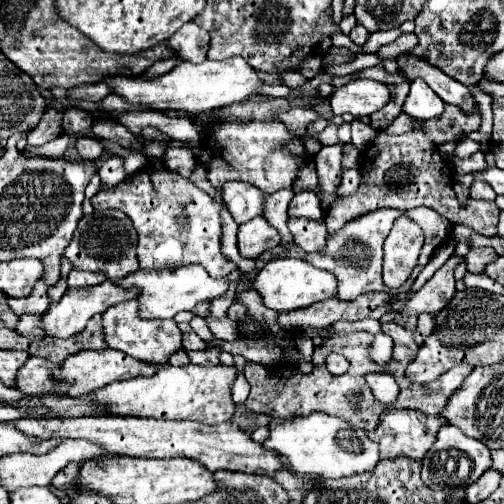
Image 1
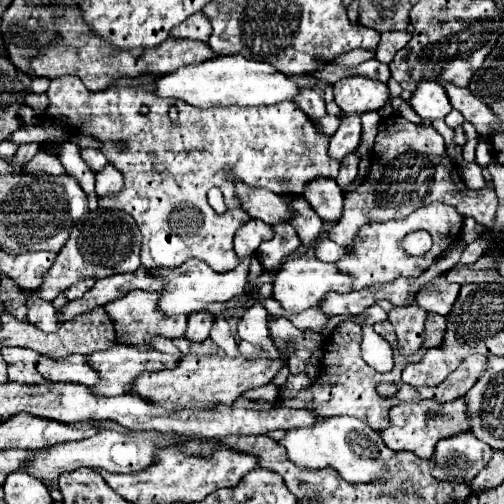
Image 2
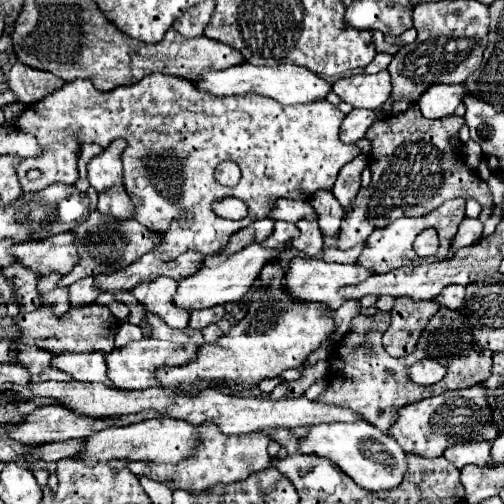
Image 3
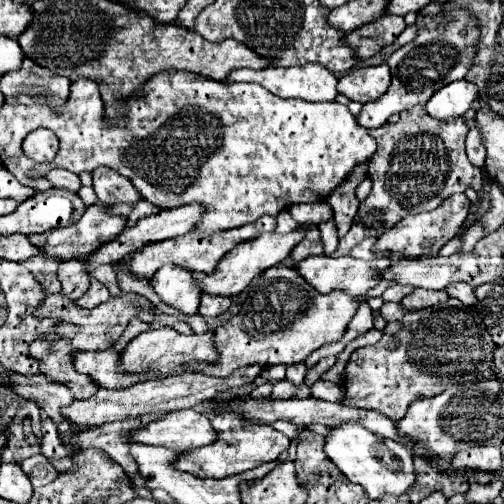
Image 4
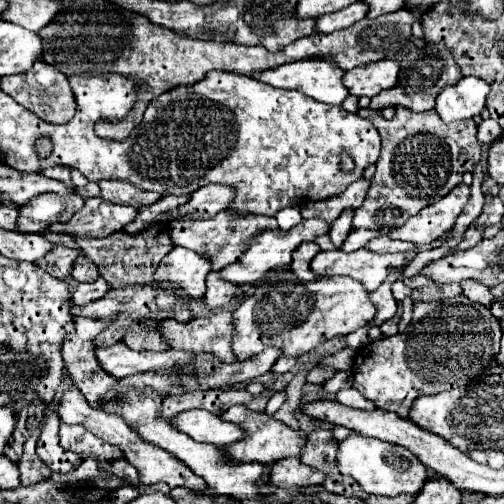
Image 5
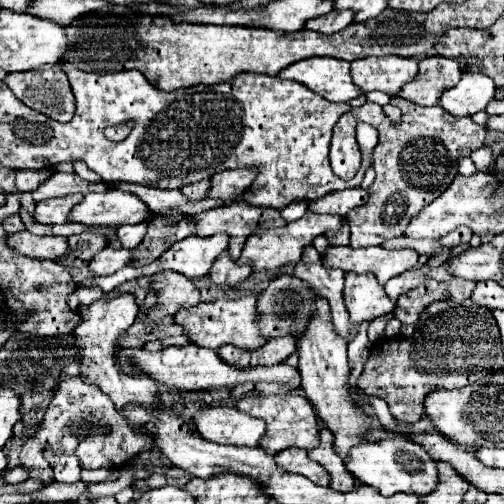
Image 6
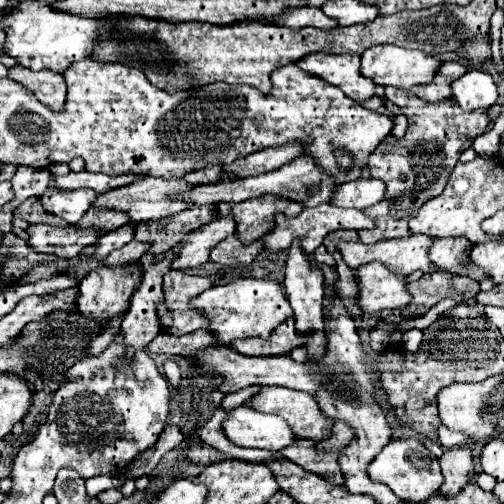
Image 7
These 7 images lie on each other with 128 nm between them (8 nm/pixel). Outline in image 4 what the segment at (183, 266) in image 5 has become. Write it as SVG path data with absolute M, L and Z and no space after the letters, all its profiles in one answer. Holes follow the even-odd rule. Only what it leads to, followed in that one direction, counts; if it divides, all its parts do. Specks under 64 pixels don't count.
M160 268L160 272L152 276L150 286L164 304L186 316L196 314L200 292L192 288L192 272L184 272L182 268Z

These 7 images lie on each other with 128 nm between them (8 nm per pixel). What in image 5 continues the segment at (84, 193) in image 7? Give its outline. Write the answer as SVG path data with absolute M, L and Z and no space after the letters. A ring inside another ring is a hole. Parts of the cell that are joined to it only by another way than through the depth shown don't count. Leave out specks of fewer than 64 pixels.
M40 194L20 206L16 232L44 232L54 222L68 222L80 208L84 200L78 194Z

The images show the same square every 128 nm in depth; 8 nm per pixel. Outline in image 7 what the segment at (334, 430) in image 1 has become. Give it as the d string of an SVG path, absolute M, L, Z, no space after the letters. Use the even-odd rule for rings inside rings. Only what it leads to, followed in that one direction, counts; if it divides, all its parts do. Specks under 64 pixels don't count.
M390 440L382 452L368 464L368 476L374 482L386 484L398 498L410 502L422 502L434 494L442 486L442 472L438 466L438 458L420 444L420 440Z

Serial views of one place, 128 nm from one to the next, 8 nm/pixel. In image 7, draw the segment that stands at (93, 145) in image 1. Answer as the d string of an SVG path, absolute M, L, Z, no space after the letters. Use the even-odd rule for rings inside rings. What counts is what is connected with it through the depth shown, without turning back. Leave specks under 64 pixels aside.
M298 156L296 160L284 164L282 168L268 172L268 174L260 174L260 176L252 176L248 180L232 180L232 182L218 182L218 184L208 184L208 186L196 186L180 196L172 196L176 200L188 200L196 206L216 206L220 202L228 202L228 204L238 204L250 198L258 198L264 194L274 194L286 200L296 200L302 202L304 206L312 208L324 202L330 202L330 196L334 192L334 184L330 176L324 176L324 172L320 172L320 168L316 168L316 162L310 156Z

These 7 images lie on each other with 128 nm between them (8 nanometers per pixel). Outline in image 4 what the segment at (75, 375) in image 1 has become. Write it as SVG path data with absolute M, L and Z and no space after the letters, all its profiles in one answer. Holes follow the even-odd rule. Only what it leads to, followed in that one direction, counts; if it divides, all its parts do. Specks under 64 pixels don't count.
M168 326L158 330L148 330L136 336L132 342L128 342L128 346L122 350L118 360L118 372L140 374L142 376L140 380L154 380L160 376L176 374L180 372L180 368L186 370L186 364L190 362L214 362L216 350L212 344L212 336L214 336L212 330L206 334L190 334L190 336L184 336Z

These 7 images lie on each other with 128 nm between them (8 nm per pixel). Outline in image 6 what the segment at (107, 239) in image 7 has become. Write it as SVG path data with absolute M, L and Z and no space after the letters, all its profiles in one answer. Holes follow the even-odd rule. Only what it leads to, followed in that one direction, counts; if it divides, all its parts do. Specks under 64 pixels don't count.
M148 220L140 222L140 224L132 224L132 226L120 226L116 230L116 234L118 234L118 240L122 242L124 248L136 248L144 238L146 228L148 228Z

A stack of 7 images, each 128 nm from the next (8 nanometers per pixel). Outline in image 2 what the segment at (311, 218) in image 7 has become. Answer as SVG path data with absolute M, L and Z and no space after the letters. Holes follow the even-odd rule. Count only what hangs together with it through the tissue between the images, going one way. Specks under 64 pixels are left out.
M250 256L240 260L240 264L234 270L222 274L212 272L212 268L208 268L208 264L204 264L202 260L188 260L180 268L172 270L156 270L152 272L152 276L164 280L158 298L158 310L166 316L174 316L180 312L198 312L210 302L228 302L230 298L244 292L244 284L248 282L248 266L250 266Z

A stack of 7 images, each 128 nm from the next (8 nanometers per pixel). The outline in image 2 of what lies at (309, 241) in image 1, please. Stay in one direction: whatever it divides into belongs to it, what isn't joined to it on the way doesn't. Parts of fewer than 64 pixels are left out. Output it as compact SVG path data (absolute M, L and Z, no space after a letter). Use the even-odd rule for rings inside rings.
M318 238L310 250L322 262L336 262L336 260L340 260L346 254L346 248L338 246L336 242L332 242L328 238Z

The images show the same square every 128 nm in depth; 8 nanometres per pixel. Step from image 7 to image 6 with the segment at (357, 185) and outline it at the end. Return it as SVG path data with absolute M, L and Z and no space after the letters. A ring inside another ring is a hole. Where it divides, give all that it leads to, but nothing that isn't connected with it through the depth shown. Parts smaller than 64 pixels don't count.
M350 188L350 190L344 190L344 192L330 192L328 196L322 196L320 200L310 202L308 210L316 212L316 214L346 216L352 208L358 208L366 200L368 200L368 190Z

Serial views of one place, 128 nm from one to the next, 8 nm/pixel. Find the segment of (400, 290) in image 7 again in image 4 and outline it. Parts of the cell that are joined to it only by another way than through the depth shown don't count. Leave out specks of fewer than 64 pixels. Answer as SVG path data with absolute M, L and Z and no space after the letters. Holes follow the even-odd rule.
M278 264L250 284L242 310L224 326L216 328L214 348L218 352L218 360L214 364L190 364L188 368L224 378L234 370L252 364L298 364L320 346L340 340L358 306L360 304L346 292L330 292L328 296L314 292L314 288L298 276L296 268Z

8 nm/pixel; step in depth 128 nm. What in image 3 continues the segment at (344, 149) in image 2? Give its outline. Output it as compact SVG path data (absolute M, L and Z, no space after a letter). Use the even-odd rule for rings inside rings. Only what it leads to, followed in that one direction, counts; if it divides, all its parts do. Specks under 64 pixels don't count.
M352 110L346 118L344 118L344 122L342 122L342 126L340 126L340 140L344 142L344 144L354 144L354 142L358 142L360 138L364 138L364 134L366 134L366 130L374 124L374 122L378 122L380 118L376 118L376 112L374 110Z

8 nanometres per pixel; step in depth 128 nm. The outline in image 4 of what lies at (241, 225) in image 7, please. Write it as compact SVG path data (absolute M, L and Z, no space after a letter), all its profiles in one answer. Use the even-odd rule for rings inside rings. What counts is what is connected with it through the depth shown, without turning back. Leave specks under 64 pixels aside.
M262 216L260 220L246 224L244 228L234 228L232 232L216 232L216 236L212 236L212 238L200 236L200 232L192 230L184 236L178 236L172 240L162 240L160 244L150 244L148 248L144 248L144 252L136 252L136 256L128 256L128 260L122 260L122 264L126 264L128 272L132 272L140 280L152 278L164 264L174 264L188 272L208 274L208 272L212 272L212 268L216 268L216 260L220 260L220 256L224 256L224 252L230 252L236 244L242 244L244 240L252 240L252 236L258 236L260 232L272 232L274 228L276 228L276 218Z

